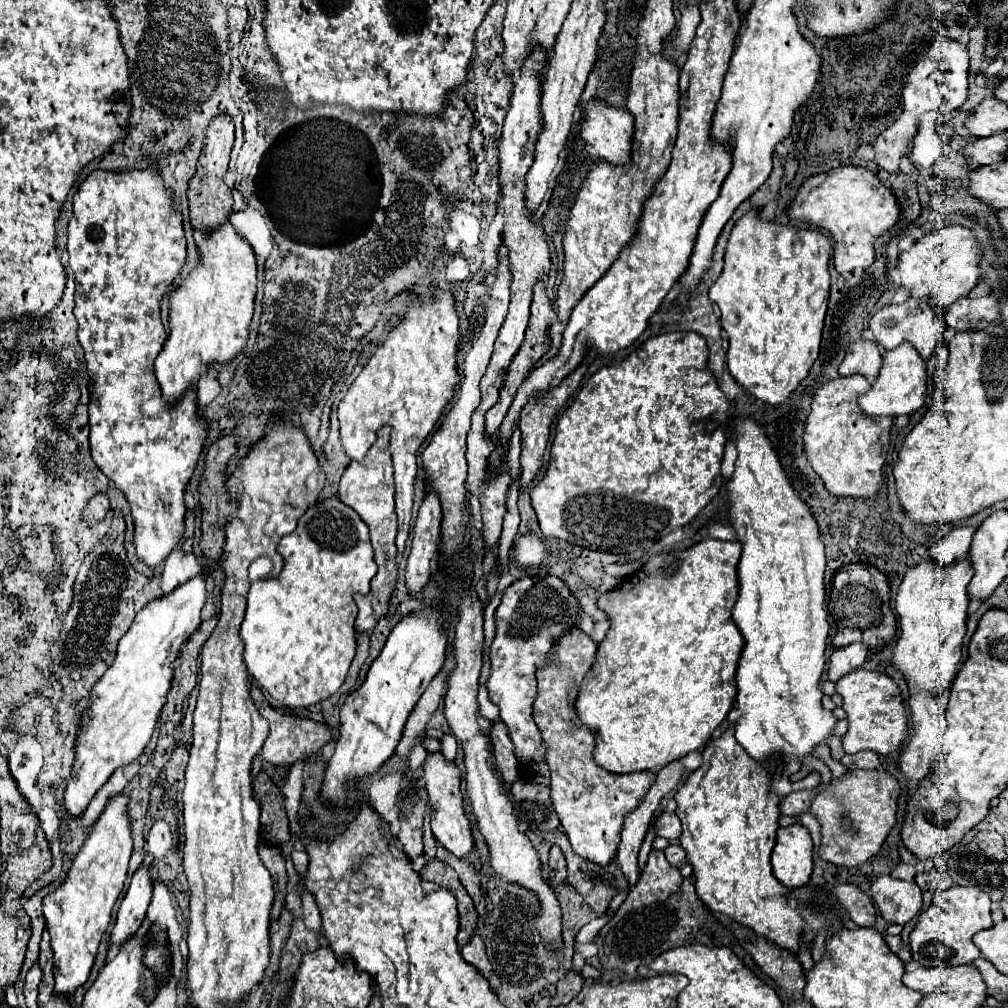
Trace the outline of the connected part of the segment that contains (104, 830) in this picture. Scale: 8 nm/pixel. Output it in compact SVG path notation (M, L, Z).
M118 793L108 799L84 845L80 847L62 885L44 897L44 917L52 937L56 993L72 995L90 973L100 939L110 925L112 907L122 893L128 861L132 855L132 829L128 819L128 797Z

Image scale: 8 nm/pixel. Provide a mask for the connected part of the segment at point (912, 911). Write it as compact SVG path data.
M890 875L878 877L870 887L870 895L886 923L906 925L922 907L920 887L916 883L892 879Z

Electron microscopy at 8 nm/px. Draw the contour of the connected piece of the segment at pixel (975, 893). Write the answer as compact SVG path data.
M950 887L938 891L932 905L920 913L914 931L910 933L910 951L914 961L922 967L954 967L968 965L980 957L980 949L972 943L974 933L988 929L990 917L990 895L976 887Z

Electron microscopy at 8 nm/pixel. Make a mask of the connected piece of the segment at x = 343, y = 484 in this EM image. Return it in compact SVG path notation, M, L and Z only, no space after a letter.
M390 427L378 429L378 439L374 445L368 449L364 461L350 461L346 467L342 479L340 479L340 491L338 499L352 507L362 521L370 529L370 543L374 549L374 561L378 565L378 573L372 579L372 587L368 595L356 595L354 601L358 605L358 617L356 617L356 629L358 631L372 631L378 623L388 613L388 601L396 585L396 575L398 575L398 565L396 565L396 511L394 511L394 469L392 469L392 457L388 453L388 443L390 443Z

